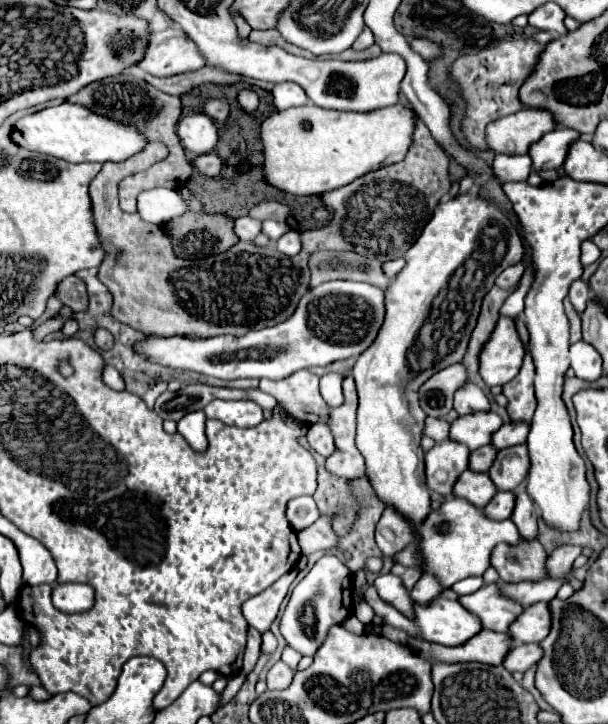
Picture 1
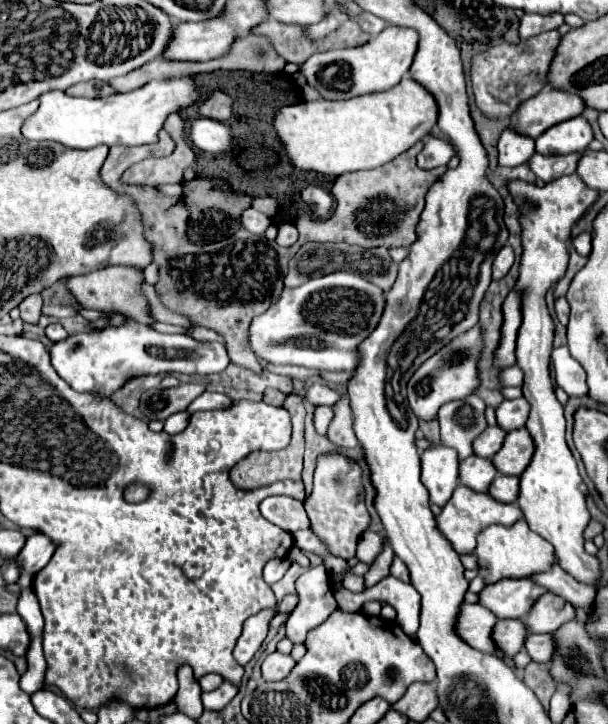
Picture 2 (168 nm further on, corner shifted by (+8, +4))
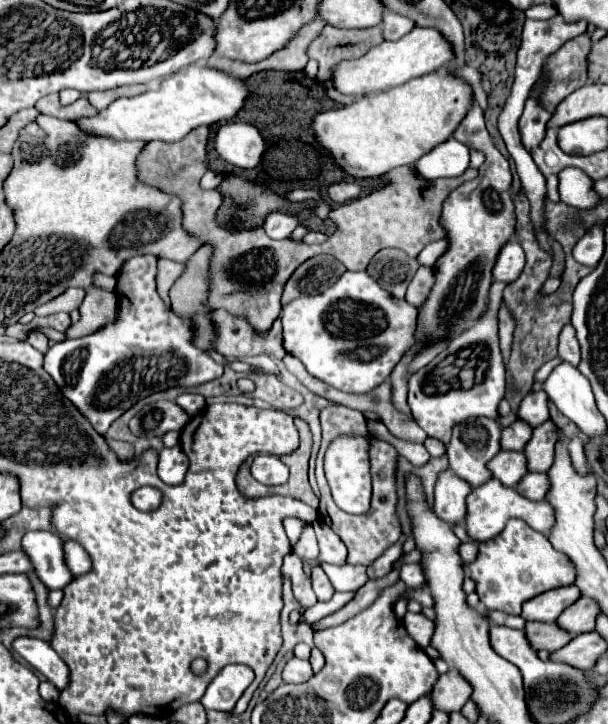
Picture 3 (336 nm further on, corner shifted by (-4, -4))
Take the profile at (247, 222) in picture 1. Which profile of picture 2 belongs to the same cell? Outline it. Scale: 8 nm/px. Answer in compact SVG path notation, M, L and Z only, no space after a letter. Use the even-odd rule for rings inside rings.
M248 208L248 210L242 212L240 222L242 222L242 228L246 228L248 232L262 234L272 224L272 218L268 218L266 214L262 214L262 212L254 210L254 208Z

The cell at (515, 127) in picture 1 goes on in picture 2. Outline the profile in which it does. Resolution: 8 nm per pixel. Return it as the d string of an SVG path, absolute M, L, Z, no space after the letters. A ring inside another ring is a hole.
M544 88L516 108L510 128L536 140L550 126L560 124L568 118L578 116L584 110L584 104L576 96L566 96L566 92L556 92L554 88Z

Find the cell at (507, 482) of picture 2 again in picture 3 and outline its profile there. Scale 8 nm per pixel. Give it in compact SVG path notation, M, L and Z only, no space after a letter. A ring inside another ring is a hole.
M530 472L524 476L524 480L516 486L518 492L524 492L524 496L528 496L530 500L544 500L548 490L550 490L550 480L548 474L540 474L540 472Z

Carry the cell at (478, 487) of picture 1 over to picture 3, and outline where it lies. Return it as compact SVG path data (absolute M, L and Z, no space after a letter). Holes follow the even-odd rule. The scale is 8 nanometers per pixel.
M500 450L490 462L488 468L494 478L498 478L502 484L516 486L526 474L528 474L528 464L526 464L526 454L512 452L512 450Z

